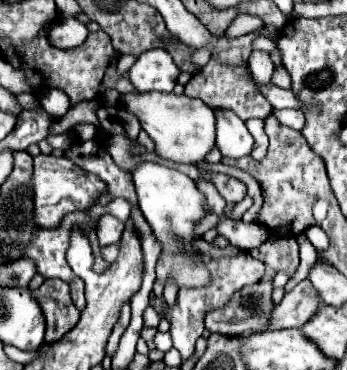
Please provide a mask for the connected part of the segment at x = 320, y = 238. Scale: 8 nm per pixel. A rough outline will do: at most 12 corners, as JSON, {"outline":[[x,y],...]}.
{"outline":[[312,226],[305,231],[316,250],[326,250],[330,240],[328,234]]}

